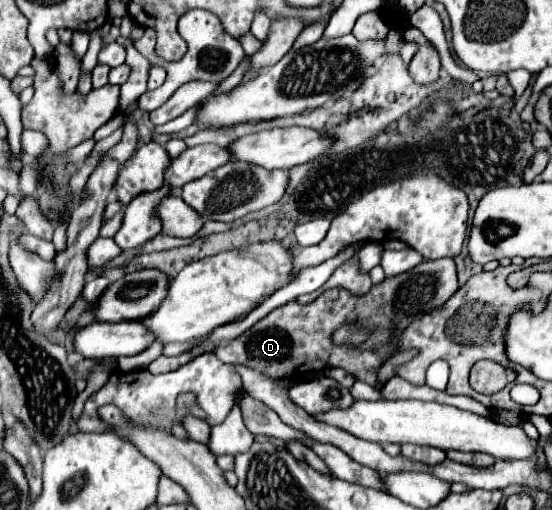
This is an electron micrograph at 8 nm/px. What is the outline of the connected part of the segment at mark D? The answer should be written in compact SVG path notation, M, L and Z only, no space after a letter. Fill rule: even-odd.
M450 258L424 260L414 270L402 272L394 278L386 278L362 296L350 294L346 288L330 288L324 290L310 304L300 306L298 302L288 302L272 310L242 336L230 340L224 346L218 346L214 354L226 364L254 366L254 370L260 370L272 378L290 378L292 374L312 374L318 370L340 366L356 380L376 386L382 360L396 348L392 330L402 332L412 320L420 318L426 312L432 312L434 308L440 308L458 288L456 264ZM344 320L358 322L366 328L376 326L378 330L358 348L338 346L334 350L332 332Z

